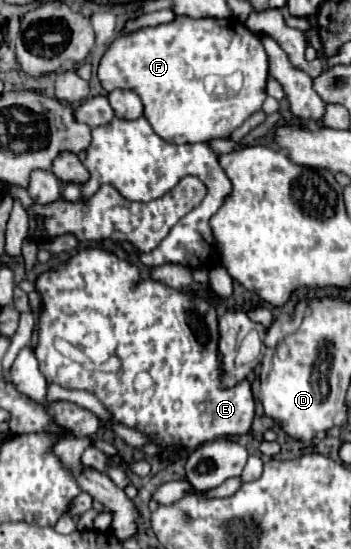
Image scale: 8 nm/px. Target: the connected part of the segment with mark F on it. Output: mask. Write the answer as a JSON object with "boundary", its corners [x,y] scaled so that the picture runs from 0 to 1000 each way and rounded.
{"boundary":[[[501,31],[501,38],[490,42],[467,42],[467,46],[444,46],[444,49],[410,49],[393,53],[382,60],[353,60],[342,64],[296,97],[285,122],[279,122],[279,140],[291,148],[291,158],[302,166],[325,166],[325,162],[370,162],[382,166],[410,191],[410,213],[427,220],[433,235],[479,260],[564,260],[564,257],[598,257],[598,253],[655,253],[655,242],[667,235],[678,235],[712,209],[724,209],[729,202],[746,199],[758,173],[758,148],[764,148],[764,100],[735,71],[735,64],[712,60],[712,53],[701,53],[701,46],[672,35],[672,31],[644,31],[644,35],[541,35],[541,31]]]}

